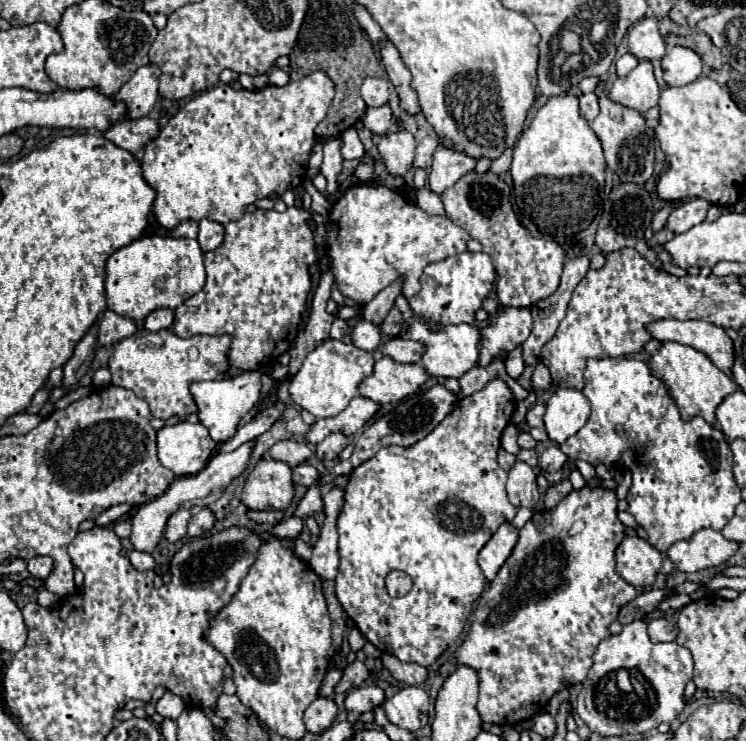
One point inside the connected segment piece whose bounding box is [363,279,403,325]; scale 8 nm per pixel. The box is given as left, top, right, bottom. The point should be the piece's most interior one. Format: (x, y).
(375, 311)

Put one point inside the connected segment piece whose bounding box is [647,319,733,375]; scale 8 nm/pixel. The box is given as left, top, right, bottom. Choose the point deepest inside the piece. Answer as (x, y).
(705, 337)

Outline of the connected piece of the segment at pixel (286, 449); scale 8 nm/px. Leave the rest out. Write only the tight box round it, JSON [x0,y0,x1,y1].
[269,439,311,467]

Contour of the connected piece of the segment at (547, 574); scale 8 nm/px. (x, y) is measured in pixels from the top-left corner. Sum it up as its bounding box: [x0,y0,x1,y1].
[437,487,637,725]

